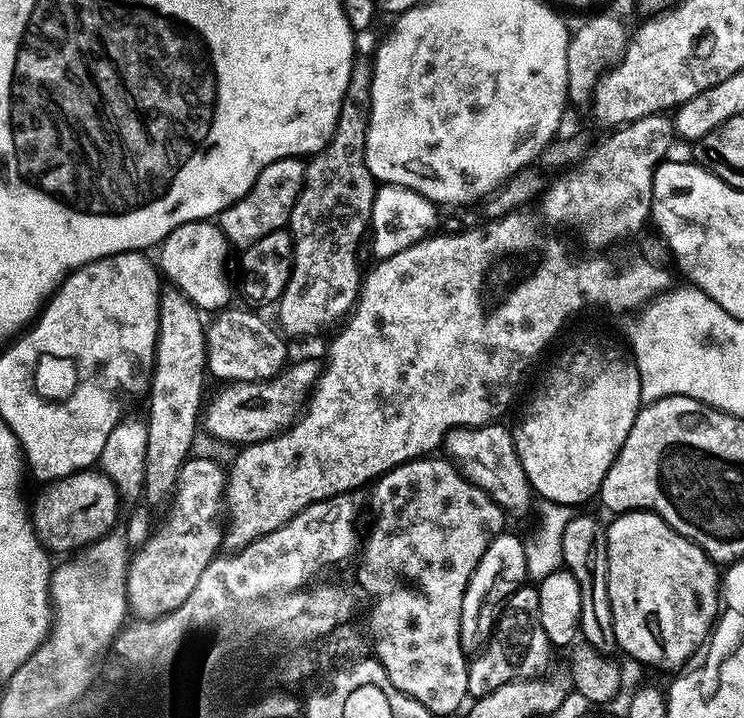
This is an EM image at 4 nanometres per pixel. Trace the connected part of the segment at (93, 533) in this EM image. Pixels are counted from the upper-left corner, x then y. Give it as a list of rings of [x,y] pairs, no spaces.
[[[77,470],[66,476],[61,476],[43,485],[45,488],[36,496],[36,501],[30,504],[30,519],[32,528],[40,543],[49,553],[64,552],[72,554],[79,549],[85,549],[89,544],[105,537],[116,520],[116,504],[118,497],[116,487],[112,485],[108,476],[99,470]]]

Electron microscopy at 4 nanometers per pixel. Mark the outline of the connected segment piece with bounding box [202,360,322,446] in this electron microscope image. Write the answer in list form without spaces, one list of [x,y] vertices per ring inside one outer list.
[[[300,360],[289,363],[286,368],[269,380],[225,383],[216,397],[209,399],[203,417],[210,433],[235,446],[247,446],[278,436],[292,427],[302,415],[302,409],[310,399],[322,371],[321,361]]]

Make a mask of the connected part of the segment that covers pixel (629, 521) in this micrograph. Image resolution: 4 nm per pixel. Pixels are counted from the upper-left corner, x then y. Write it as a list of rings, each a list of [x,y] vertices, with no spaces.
[[[633,510],[621,512],[615,517],[616,520],[606,528],[608,538],[608,597],[610,598],[610,610],[614,618],[614,638],[617,649],[625,652],[632,660],[637,660],[640,664],[649,664],[652,668],[680,668],[683,669],[688,659],[696,651],[705,647],[710,633],[718,619],[718,613],[722,608],[722,576],[717,565],[706,555],[697,544],[690,542],[678,530],[674,530],[656,512],[646,512],[643,510]]]

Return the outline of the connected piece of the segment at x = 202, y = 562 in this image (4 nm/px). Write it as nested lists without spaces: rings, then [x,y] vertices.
[[[193,455],[180,468],[176,479],[174,491],[170,496],[172,509],[168,517],[151,533],[143,545],[137,547],[131,553],[128,569],[125,574],[125,594],[132,592],[132,597],[127,600],[127,611],[136,620],[156,620],[159,616],[165,616],[170,610],[178,610],[186,598],[190,598],[194,586],[202,578],[202,570],[210,566],[210,562],[216,559],[222,546],[222,499],[226,483],[226,472],[219,468],[212,460],[204,456]]]

